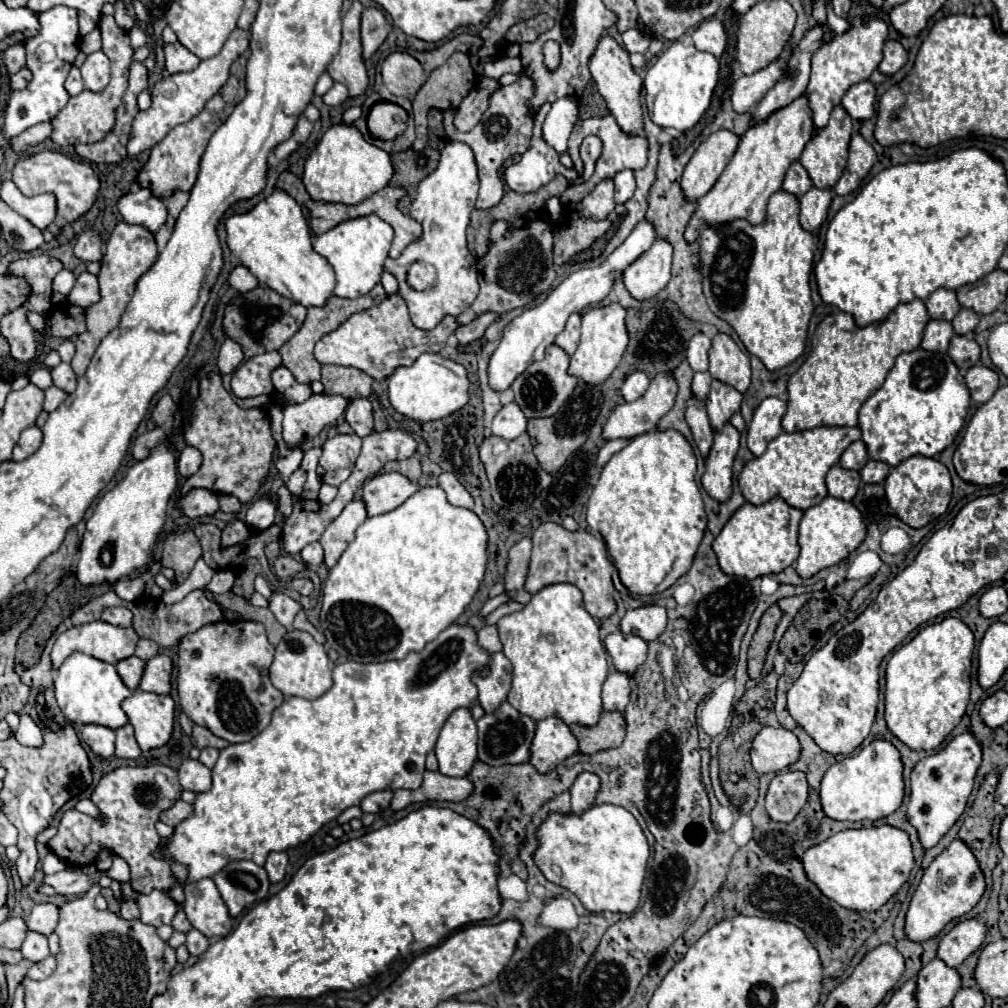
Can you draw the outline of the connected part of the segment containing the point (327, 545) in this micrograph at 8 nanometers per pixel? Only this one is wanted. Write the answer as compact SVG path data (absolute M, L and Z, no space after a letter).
M351 500L345 510L327 526L321 536L321 546L325 550L325 566L333 568L341 558L343 550L355 538L355 530L365 522L367 512L363 500Z

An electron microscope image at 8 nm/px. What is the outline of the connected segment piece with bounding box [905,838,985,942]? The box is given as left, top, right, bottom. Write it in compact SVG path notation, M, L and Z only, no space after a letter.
M955 838L949 848L945 848L923 872L921 884L917 886L905 920L905 932L909 940L929 940L937 936L947 922L967 914L983 896L985 892L985 876L979 868L979 862L971 848L961 840Z

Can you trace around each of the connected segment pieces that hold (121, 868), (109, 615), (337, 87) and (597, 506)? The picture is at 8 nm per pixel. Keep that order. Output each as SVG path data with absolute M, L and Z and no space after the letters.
M113 856L113 864L111 868L105 872L111 880L117 880L119 884L129 882L129 866L125 864L125 860L121 860L119 856Z
M107 608L101 618L119 628L129 628L133 622L133 614L129 608Z
M333 84L333 88L323 96L323 102L325 104L329 104L329 106L339 106L339 104L343 104L345 100L347 100L347 96L349 96L349 92L347 92L347 88L343 86L343 84Z
M677 430L639 434L603 466L587 502L587 524L605 538L629 592L659 594L689 572L707 528L695 470L693 448Z

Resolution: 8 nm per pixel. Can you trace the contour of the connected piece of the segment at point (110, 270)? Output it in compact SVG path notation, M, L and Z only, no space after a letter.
M119 222L115 226L115 230L111 232L111 238L107 242L103 260L101 260L101 272L99 272L99 290L101 290L101 300L97 304L93 304L91 308L85 310L85 322L87 322L87 330L83 334L79 334L75 338L75 346L77 352L71 360L71 368L77 376L83 376L91 356L95 354L97 346L101 344L101 340L119 324L121 314L125 312L127 302L131 300L131 296L123 296L123 266L125 272L129 272L129 276L133 280L137 280L157 258L157 246L155 246L155 238L149 230L141 228L141 226L133 226L133 224L125 224Z

